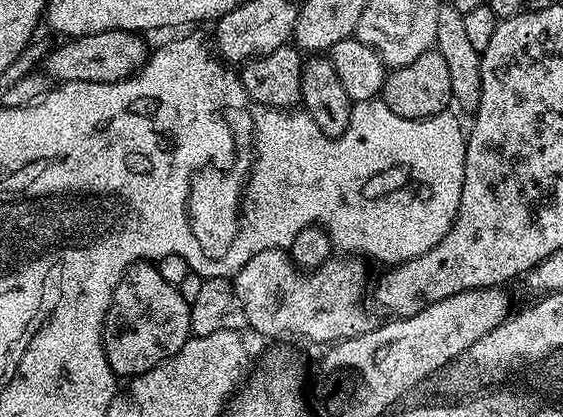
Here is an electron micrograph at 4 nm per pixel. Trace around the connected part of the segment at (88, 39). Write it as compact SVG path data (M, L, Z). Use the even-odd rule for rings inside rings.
M105 31L67 38L54 45L44 60L44 71L55 84L115 83L136 74L146 63L148 46L141 34L132 31Z

